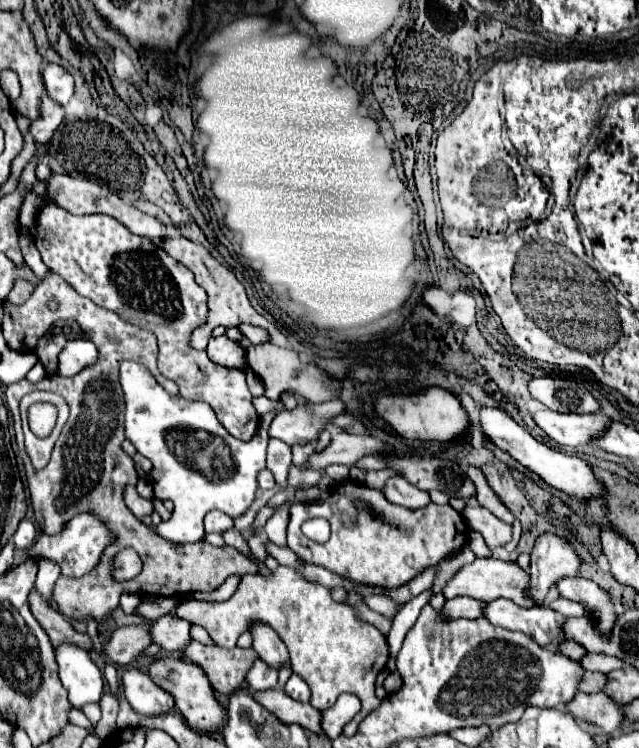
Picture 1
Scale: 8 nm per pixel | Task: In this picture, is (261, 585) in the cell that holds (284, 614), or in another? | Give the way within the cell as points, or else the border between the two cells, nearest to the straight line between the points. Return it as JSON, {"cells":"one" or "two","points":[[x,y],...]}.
{"cells":"one","points":[[267,606]]}

